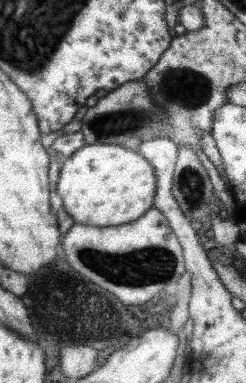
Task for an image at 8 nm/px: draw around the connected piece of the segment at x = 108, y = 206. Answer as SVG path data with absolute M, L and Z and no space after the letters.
M84 144L63 161L57 192L62 197L63 208L76 224L122 225L136 221L153 207L156 174L137 150L118 144Z

